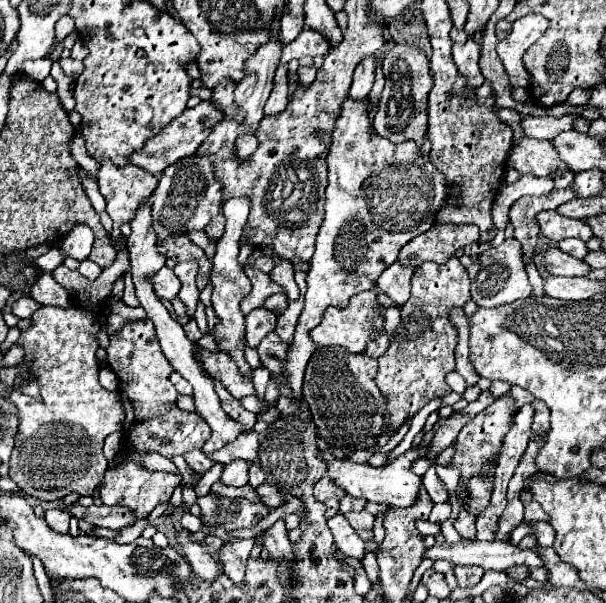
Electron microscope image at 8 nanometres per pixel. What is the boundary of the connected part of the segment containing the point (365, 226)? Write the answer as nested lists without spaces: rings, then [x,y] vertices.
[[[347,97],[333,131],[333,143],[327,155],[329,185],[325,219],[317,233],[317,249],[307,273],[305,307],[295,327],[295,341],[289,347],[285,369],[293,397],[301,397],[305,365],[315,351],[309,329],[319,325],[329,305],[343,307],[351,295],[371,289],[371,281],[397,261],[399,249],[431,229],[435,213],[443,205],[443,197],[447,197],[443,175],[431,165],[429,157],[419,155],[415,143],[393,145],[379,137],[367,119],[367,105],[367,101],[351,101]]]

